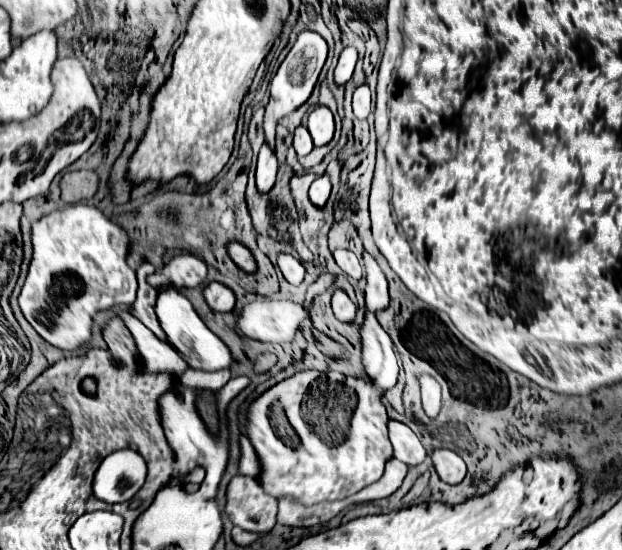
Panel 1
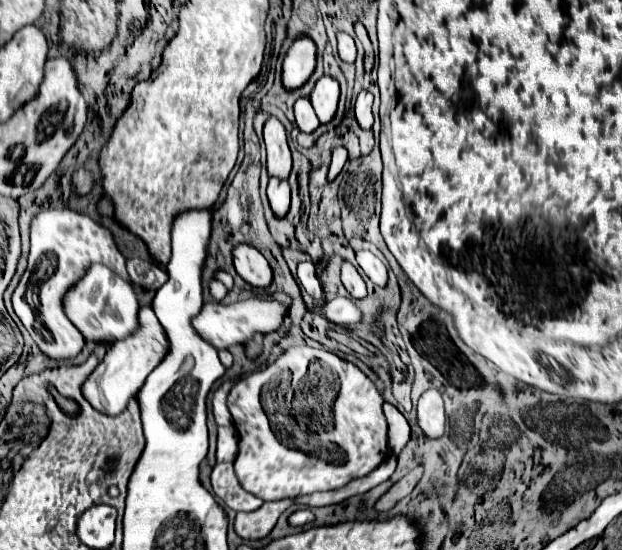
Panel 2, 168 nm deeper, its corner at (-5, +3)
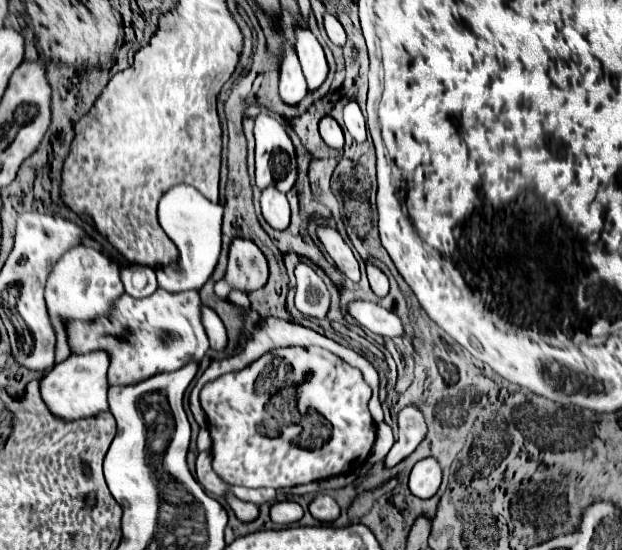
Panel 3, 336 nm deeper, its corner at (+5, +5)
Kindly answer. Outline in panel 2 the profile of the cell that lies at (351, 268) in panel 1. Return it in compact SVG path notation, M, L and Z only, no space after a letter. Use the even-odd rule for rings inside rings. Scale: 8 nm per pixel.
M357 251L357 265L363 269L363 273L379 287L385 287L387 283L387 267L369 251Z

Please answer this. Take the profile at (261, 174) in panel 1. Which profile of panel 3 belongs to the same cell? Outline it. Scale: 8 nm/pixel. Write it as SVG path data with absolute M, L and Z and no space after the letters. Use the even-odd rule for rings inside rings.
M269 187L263 189L261 193L261 211L265 221L273 227L273 229L287 229L289 227L289 201L283 193L277 193L277 189Z

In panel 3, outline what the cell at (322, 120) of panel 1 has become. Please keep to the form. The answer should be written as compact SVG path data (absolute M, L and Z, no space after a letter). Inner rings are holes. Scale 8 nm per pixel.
M295 25L293 31L295 31L295 47L297 47L299 61L303 65L307 87L309 91L315 91L325 81L327 71L329 71L323 47L319 45L317 37L309 31L309 27Z

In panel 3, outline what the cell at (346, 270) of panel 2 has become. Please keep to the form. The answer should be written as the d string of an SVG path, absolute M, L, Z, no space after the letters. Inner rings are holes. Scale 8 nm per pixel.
M317 225L317 237L323 243L325 251L331 255L331 259L335 261L337 269L351 281L359 281L359 263L351 247L343 241L341 233L329 225Z

